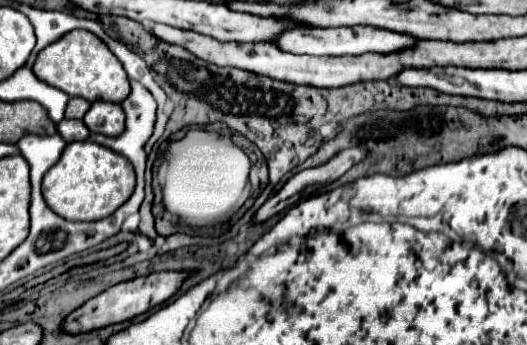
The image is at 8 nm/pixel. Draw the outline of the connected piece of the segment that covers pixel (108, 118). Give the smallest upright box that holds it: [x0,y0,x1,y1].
[84,101,124,137]

